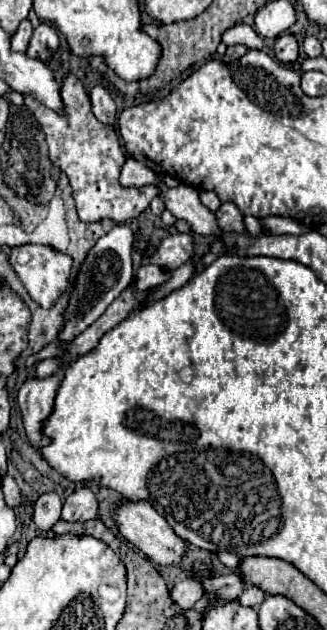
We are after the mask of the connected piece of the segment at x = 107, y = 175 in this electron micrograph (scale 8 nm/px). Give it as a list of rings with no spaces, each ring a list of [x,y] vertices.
[[[69,74],[61,80],[59,94],[63,98],[63,112],[51,110],[43,106],[39,100],[23,94],[27,110],[35,114],[41,130],[45,132],[49,158],[53,166],[59,166],[61,172],[69,178],[71,196],[77,206],[77,216],[81,222],[101,222],[105,218],[113,220],[115,224],[123,224],[127,220],[137,218],[143,210],[149,208],[151,198],[160,194],[157,186],[139,186],[139,188],[125,188],[119,184],[119,172],[125,164],[125,152],[121,150],[119,136],[113,126],[103,126],[91,112],[89,96],[77,76]]]

